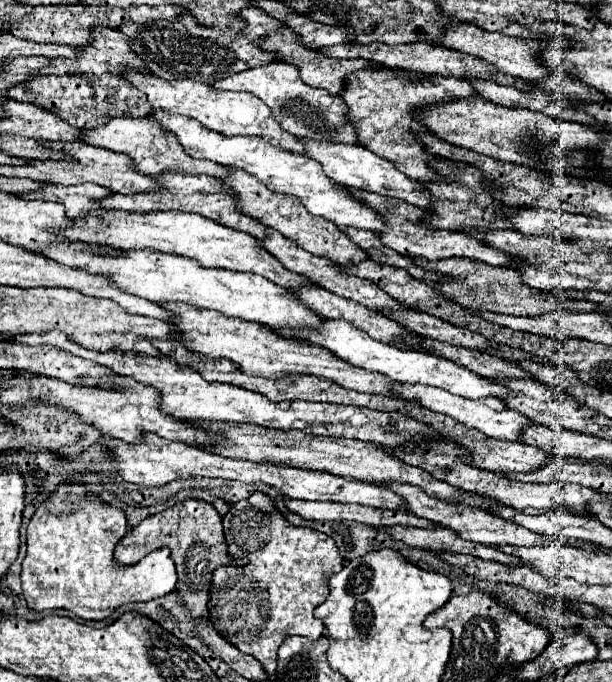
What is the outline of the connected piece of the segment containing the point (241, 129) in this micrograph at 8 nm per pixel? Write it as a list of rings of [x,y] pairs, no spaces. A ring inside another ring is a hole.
[[[129,72],[125,76],[133,86],[141,88],[141,92],[147,94],[149,102],[153,104],[153,108],[163,108],[165,112],[177,112],[181,116],[189,116],[199,120],[205,128],[221,132],[225,136],[265,136],[265,140],[269,140],[275,146],[281,146],[285,150],[303,154],[305,146],[289,132],[285,132],[275,118],[271,116],[269,108],[253,94],[249,92],[225,92],[225,90],[217,90],[209,84],[203,82],[195,82],[195,80],[181,80],[181,82],[167,82],[161,80],[157,76],[151,74],[143,74],[143,72]]]

